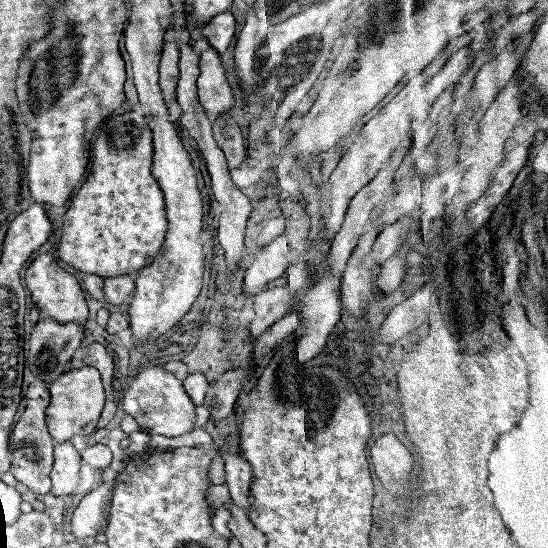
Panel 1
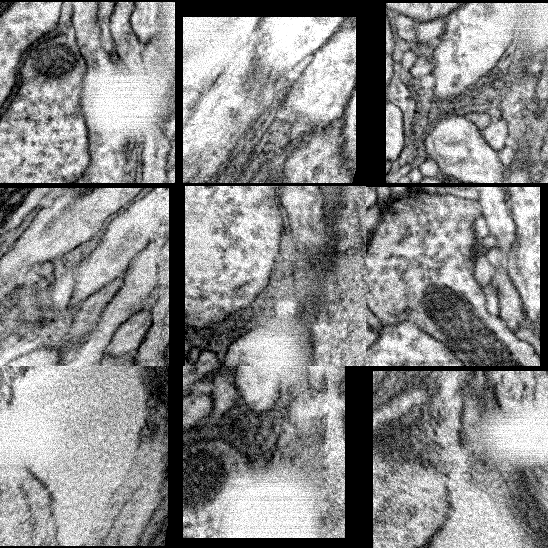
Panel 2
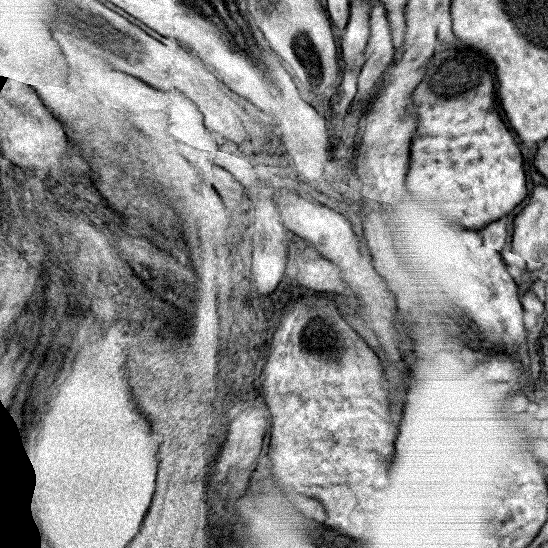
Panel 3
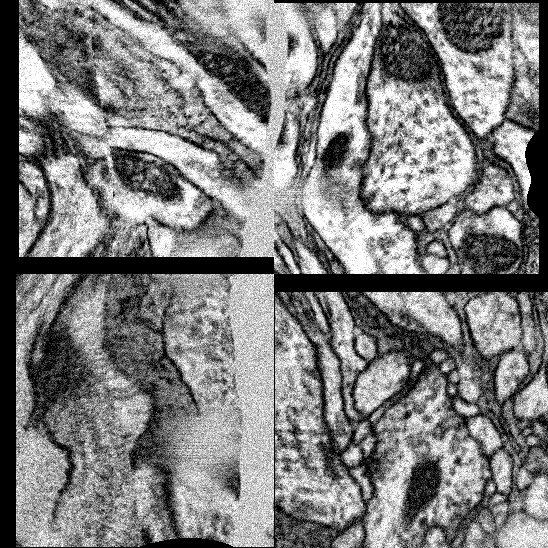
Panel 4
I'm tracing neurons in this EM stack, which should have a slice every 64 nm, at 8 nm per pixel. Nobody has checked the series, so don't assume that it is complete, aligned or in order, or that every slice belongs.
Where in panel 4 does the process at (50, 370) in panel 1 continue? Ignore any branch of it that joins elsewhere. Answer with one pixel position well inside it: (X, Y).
(493, 239)

